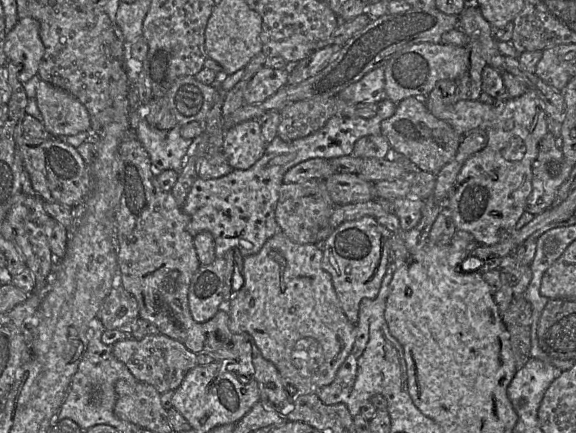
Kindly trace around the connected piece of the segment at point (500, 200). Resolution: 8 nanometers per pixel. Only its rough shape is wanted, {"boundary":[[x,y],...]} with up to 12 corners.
{"boundary":[[528,88],[500,104],[423,99],[462,137],[487,144],[447,199],[479,245],[507,238],[525,212],[548,133]]}

